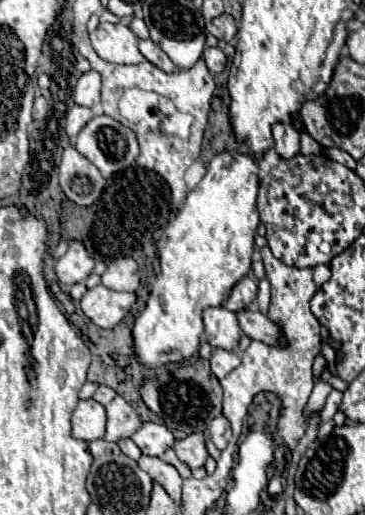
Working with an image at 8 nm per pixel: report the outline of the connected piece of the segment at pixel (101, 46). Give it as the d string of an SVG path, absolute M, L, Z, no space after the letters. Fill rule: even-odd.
M100 22L90 40L100 58L114 64L138 64L144 62L144 56L138 50L138 38L124 24Z

